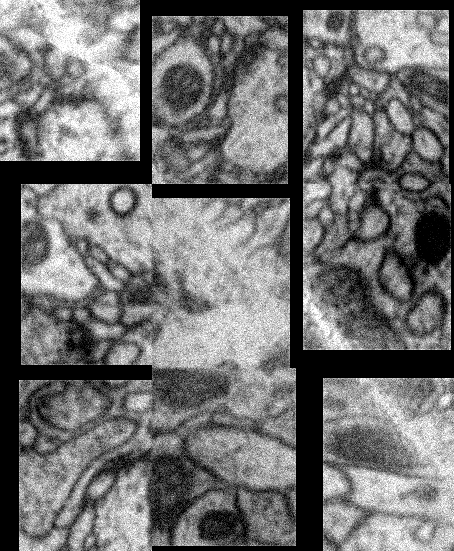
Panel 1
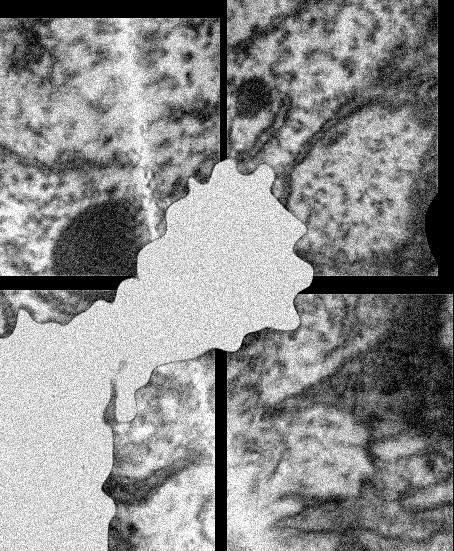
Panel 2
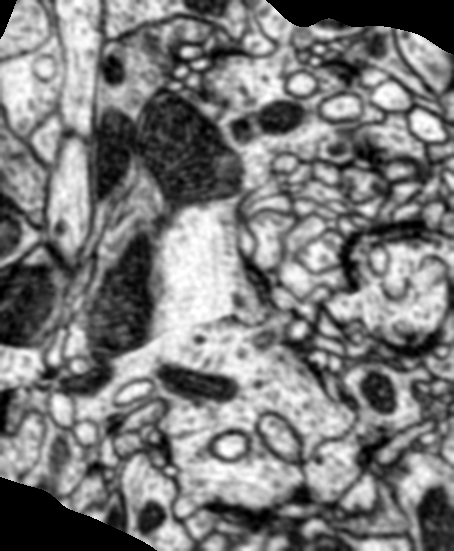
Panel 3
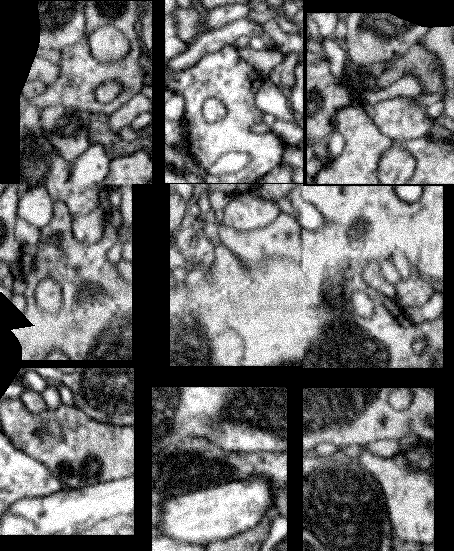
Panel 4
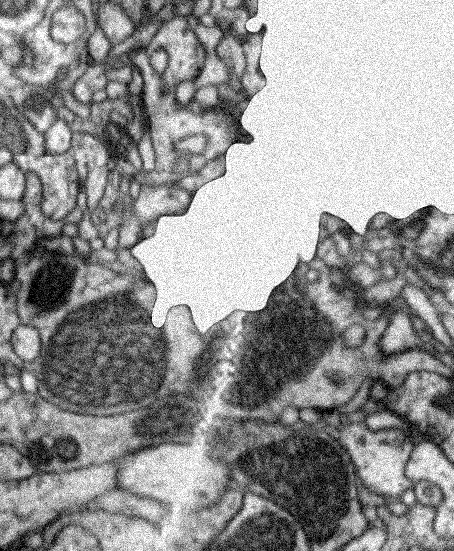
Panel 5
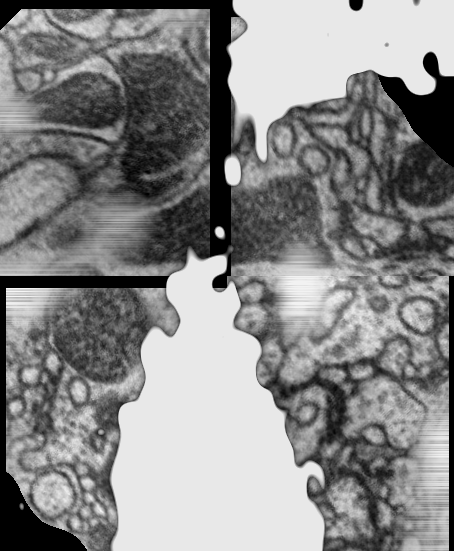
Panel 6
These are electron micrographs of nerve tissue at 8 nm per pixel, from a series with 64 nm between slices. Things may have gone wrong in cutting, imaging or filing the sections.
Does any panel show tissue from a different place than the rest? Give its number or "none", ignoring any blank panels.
2

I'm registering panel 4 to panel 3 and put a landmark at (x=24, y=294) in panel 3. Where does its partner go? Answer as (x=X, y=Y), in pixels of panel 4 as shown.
(x=335, y=503)

